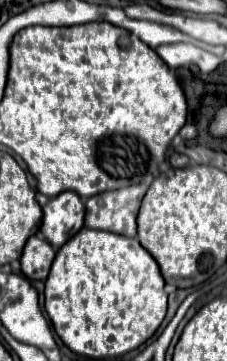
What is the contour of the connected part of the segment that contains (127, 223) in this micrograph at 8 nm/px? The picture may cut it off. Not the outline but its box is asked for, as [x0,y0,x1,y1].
[86,186,146,236]

